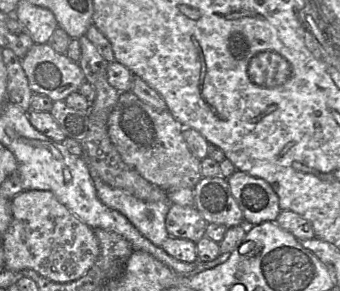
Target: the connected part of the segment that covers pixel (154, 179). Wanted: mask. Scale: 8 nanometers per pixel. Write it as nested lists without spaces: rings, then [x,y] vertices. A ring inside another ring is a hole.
[[[132,91],[120,92],[108,118],[108,133],[123,162],[144,179],[164,190],[191,188],[203,177],[201,160],[193,155],[183,137],[184,126],[170,111],[158,110],[140,100]]]

